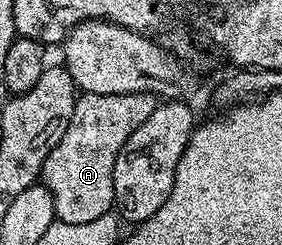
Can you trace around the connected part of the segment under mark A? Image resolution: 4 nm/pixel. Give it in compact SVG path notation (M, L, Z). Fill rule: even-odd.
M136 92L135 94L91 94L78 95L75 102L75 114L71 114L71 122L67 122L67 130L59 142L55 142L55 150L47 154L41 163L40 183L51 194L55 202L55 217L68 224L79 222L95 222L95 218L103 218L103 214L114 211L112 174L115 169L116 155L123 147L123 142L131 137L132 131L138 129L157 108L158 97L152 92Z

